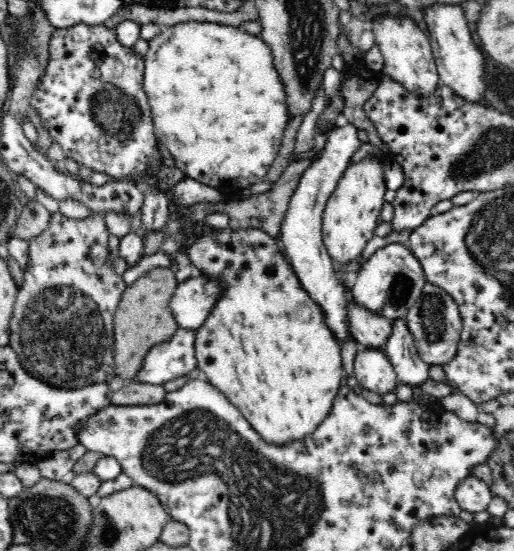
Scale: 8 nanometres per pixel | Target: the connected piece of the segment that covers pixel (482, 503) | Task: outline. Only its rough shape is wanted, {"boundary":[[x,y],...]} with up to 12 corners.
{"boundary":[[473,475],[454,496],[462,509],[483,518],[494,497],[488,482]]}

